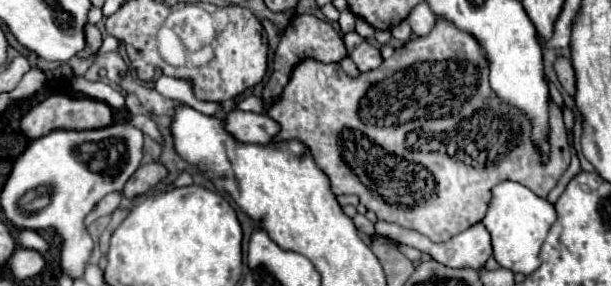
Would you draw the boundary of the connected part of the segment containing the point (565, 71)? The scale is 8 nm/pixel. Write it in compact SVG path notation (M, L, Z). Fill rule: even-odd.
M559 57L559 59L555 61L555 71L557 71L557 75L559 75L559 81L561 81L563 89L565 89L571 97L575 97L577 85L575 85L575 71L573 71L571 61L565 59L565 57Z

